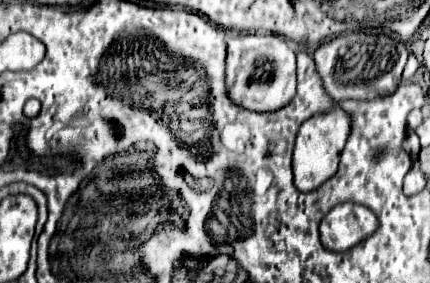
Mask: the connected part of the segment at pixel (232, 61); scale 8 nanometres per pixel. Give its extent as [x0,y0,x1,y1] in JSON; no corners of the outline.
[226,36,296,112]

